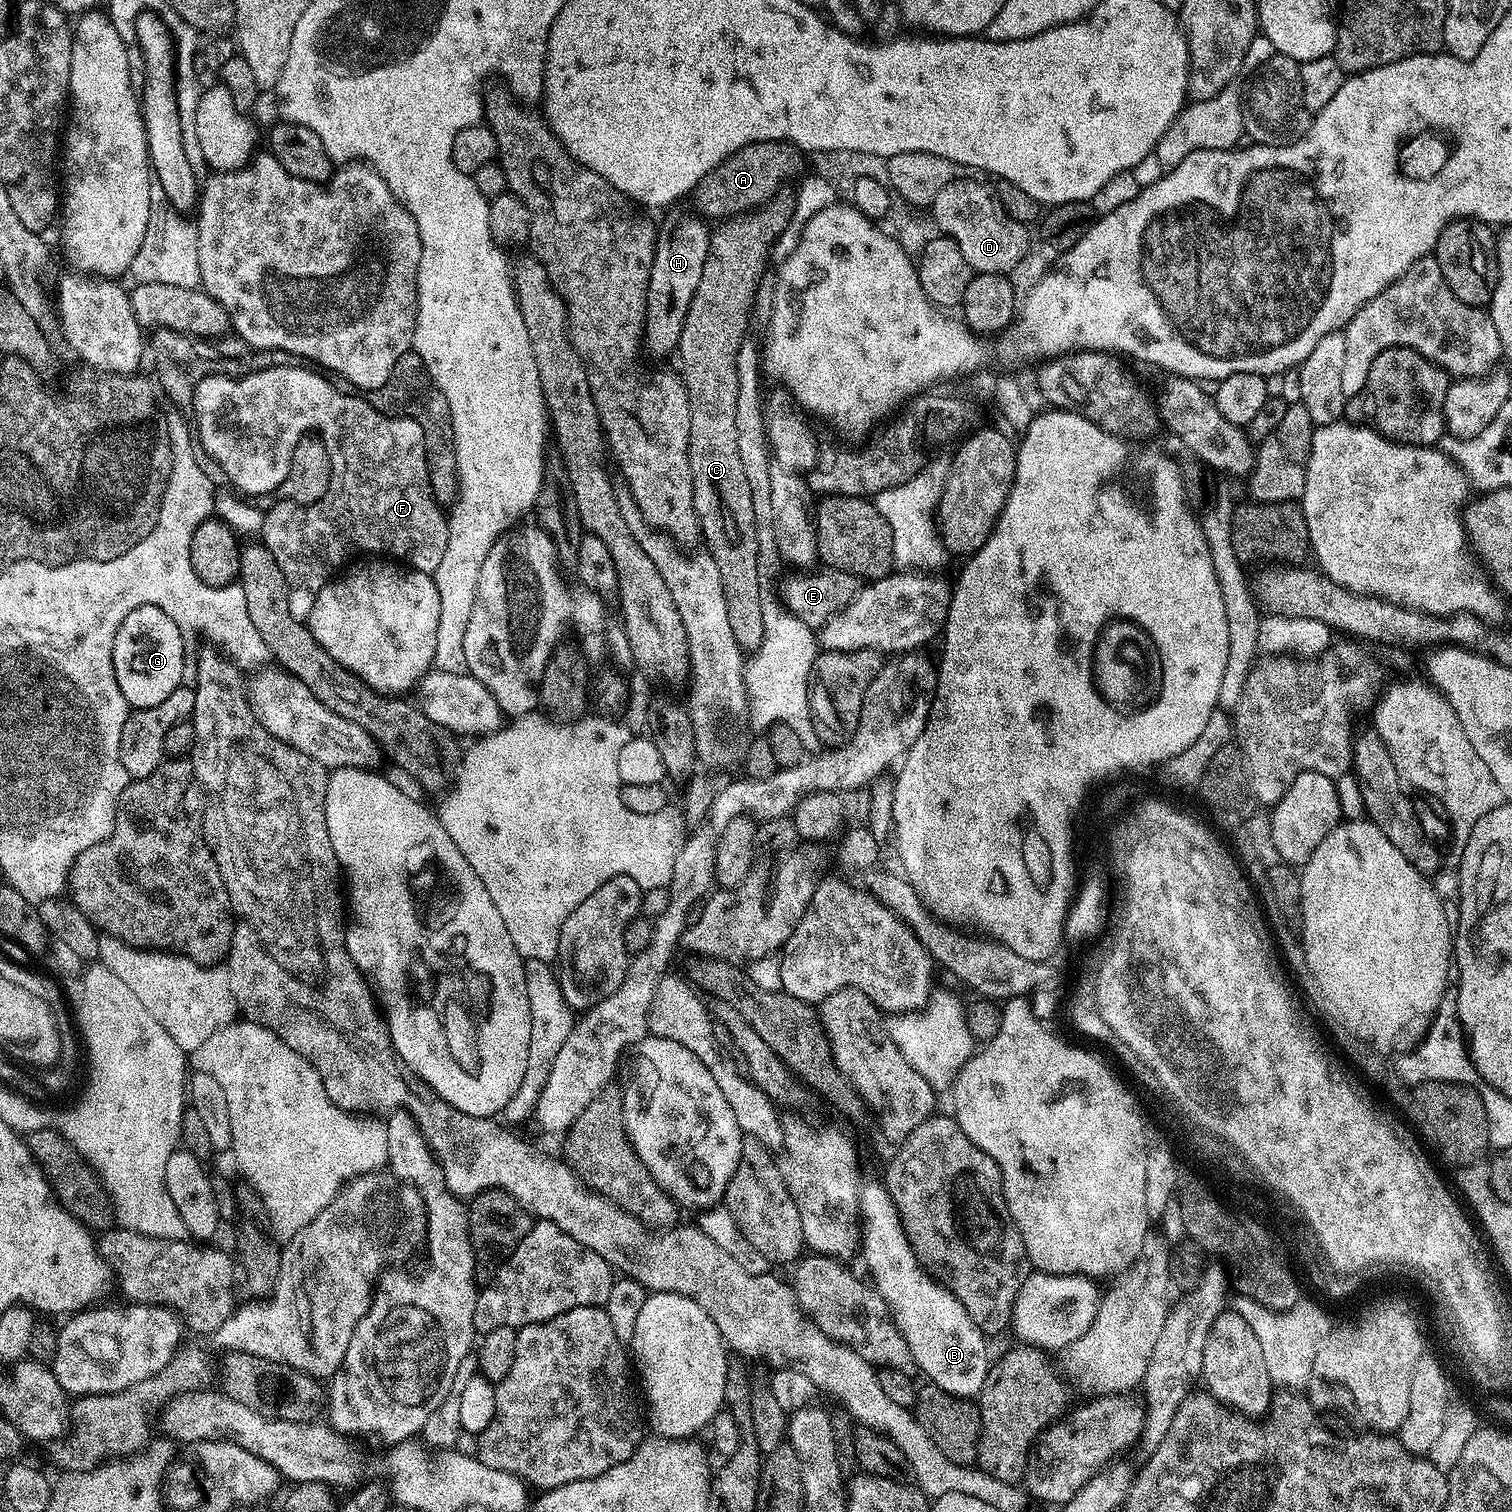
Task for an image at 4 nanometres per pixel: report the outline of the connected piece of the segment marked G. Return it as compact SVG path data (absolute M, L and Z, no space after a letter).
M143 604L130 610L130 614L126 614L126 618L118 626L112 643L112 661L114 662L114 674L118 678L118 690L122 690L129 706L133 709L158 706L158 702L170 698L170 694L174 694L174 690L185 683L184 639L186 639L185 633L162 609Z

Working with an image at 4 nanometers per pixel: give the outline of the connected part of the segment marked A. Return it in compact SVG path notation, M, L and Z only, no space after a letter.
M767 140L747 144L730 158L721 162L714 171L706 174L694 189L694 197L705 217L735 218L767 205L772 196L787 180L803 177L805 153L786 140Z

